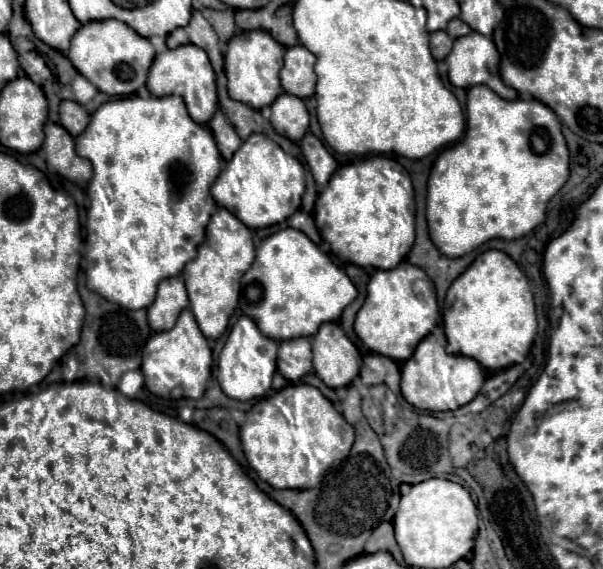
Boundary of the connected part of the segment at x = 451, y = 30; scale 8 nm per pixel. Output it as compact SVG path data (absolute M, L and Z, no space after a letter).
M452 19L450 23L448 23L448 35L452 37L452 39L456 39L456 37L462 37L462 35L468 35L472 29L470 27L466 27L466 23L462 23L462 19Z

